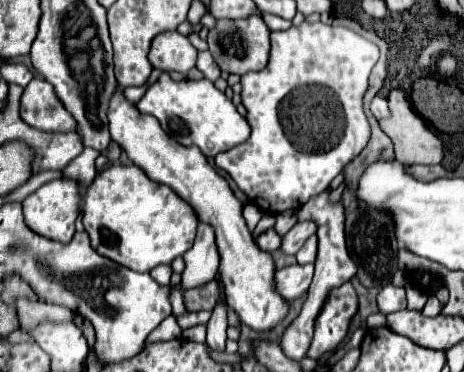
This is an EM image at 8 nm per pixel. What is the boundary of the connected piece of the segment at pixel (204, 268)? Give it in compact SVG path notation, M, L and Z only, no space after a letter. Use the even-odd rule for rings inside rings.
M199 225L197 237L193 247L183 255L185 259L185 271L181 279L183 289L199 287L211 279L215 279L215 273L219 269L219 253L215 245L215 233L211 225Z

